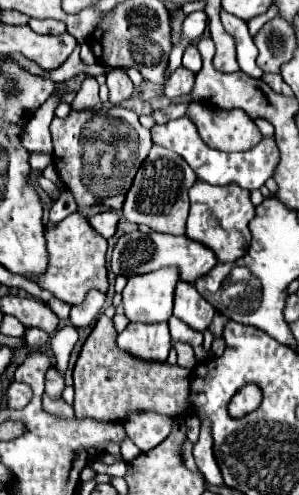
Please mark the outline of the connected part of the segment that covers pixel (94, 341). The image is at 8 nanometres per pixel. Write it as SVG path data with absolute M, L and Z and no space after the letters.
M103 314L83 344L73 370L75 380L75 418L93 418L97 422L123 422L135 408L153 410L169 416L183 416L189 396L189 370L171 364L149 364L117 350L117 332Z

